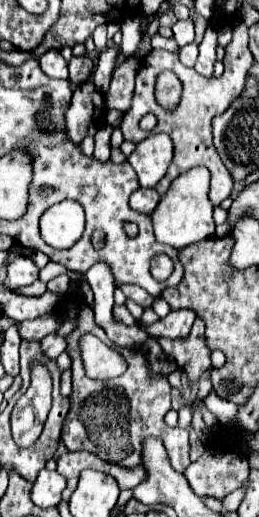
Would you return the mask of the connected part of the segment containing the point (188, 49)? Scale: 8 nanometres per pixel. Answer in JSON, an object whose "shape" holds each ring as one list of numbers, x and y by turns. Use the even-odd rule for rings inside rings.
{"shape":[[188,44,184,48,180,48,180,60,182,64,186,66,194,66,196,64,196,58,198,58,198,44]]}

